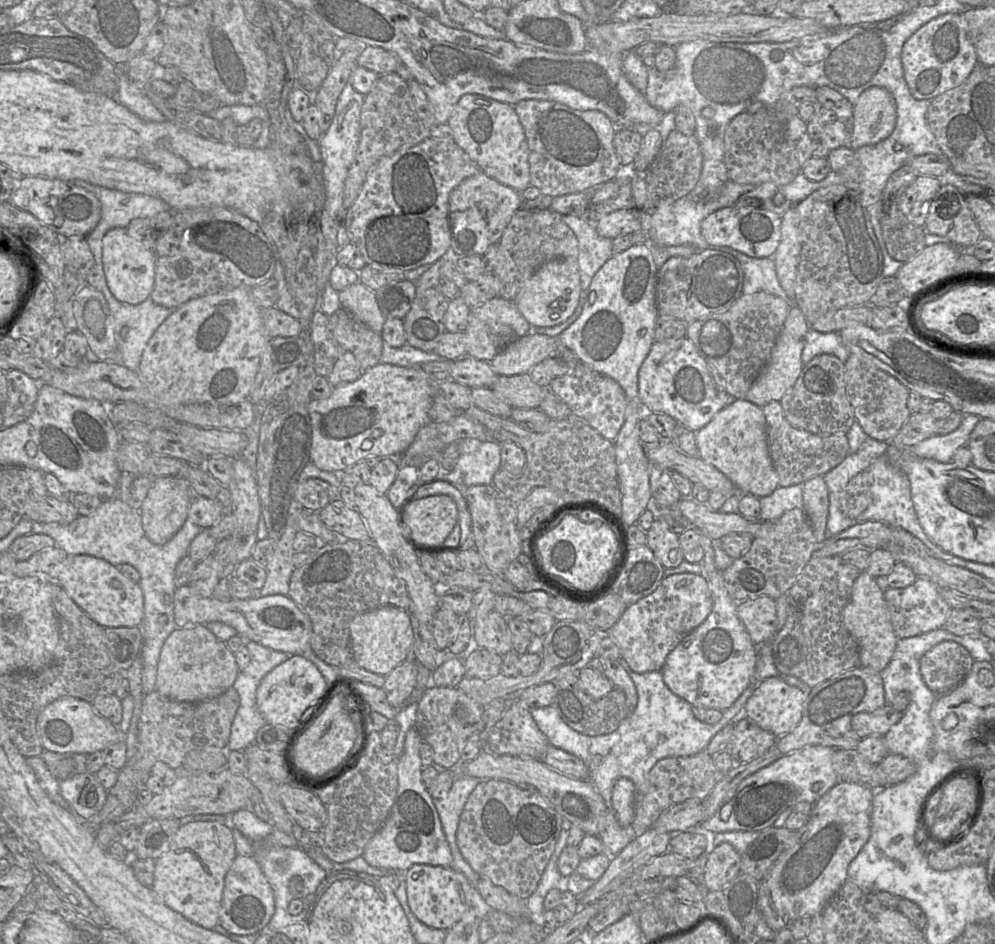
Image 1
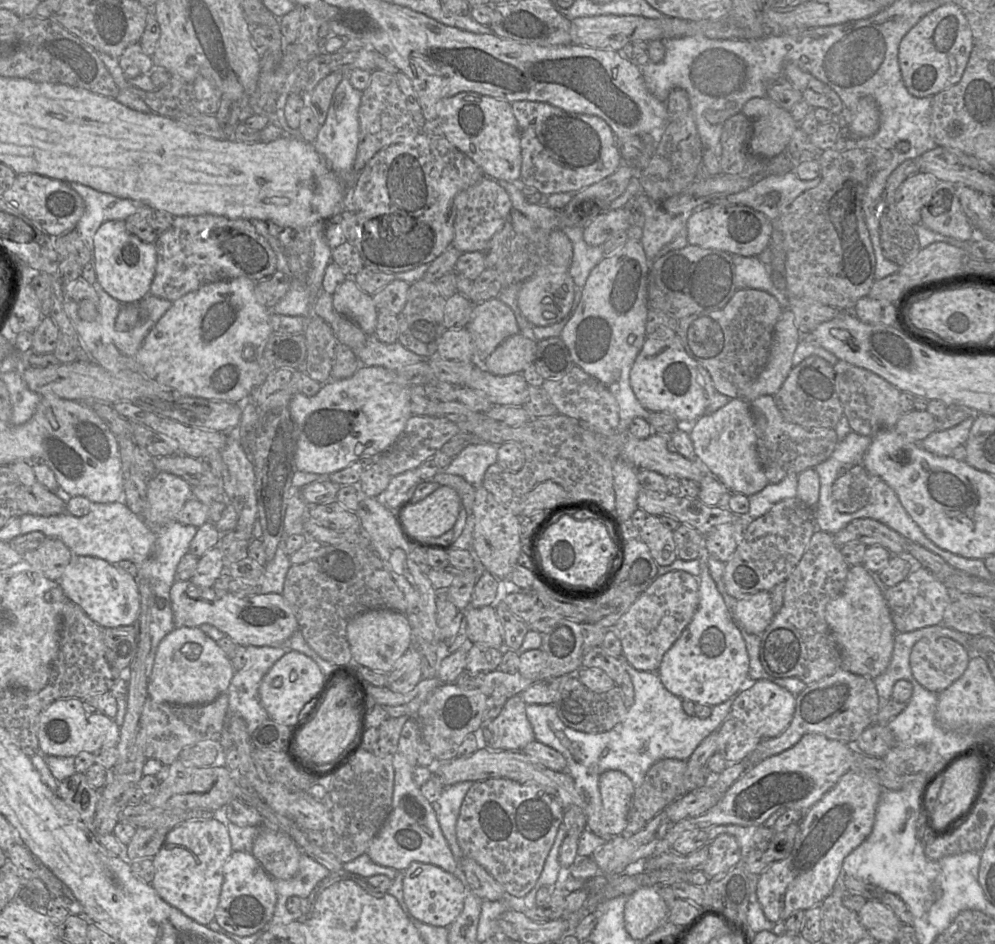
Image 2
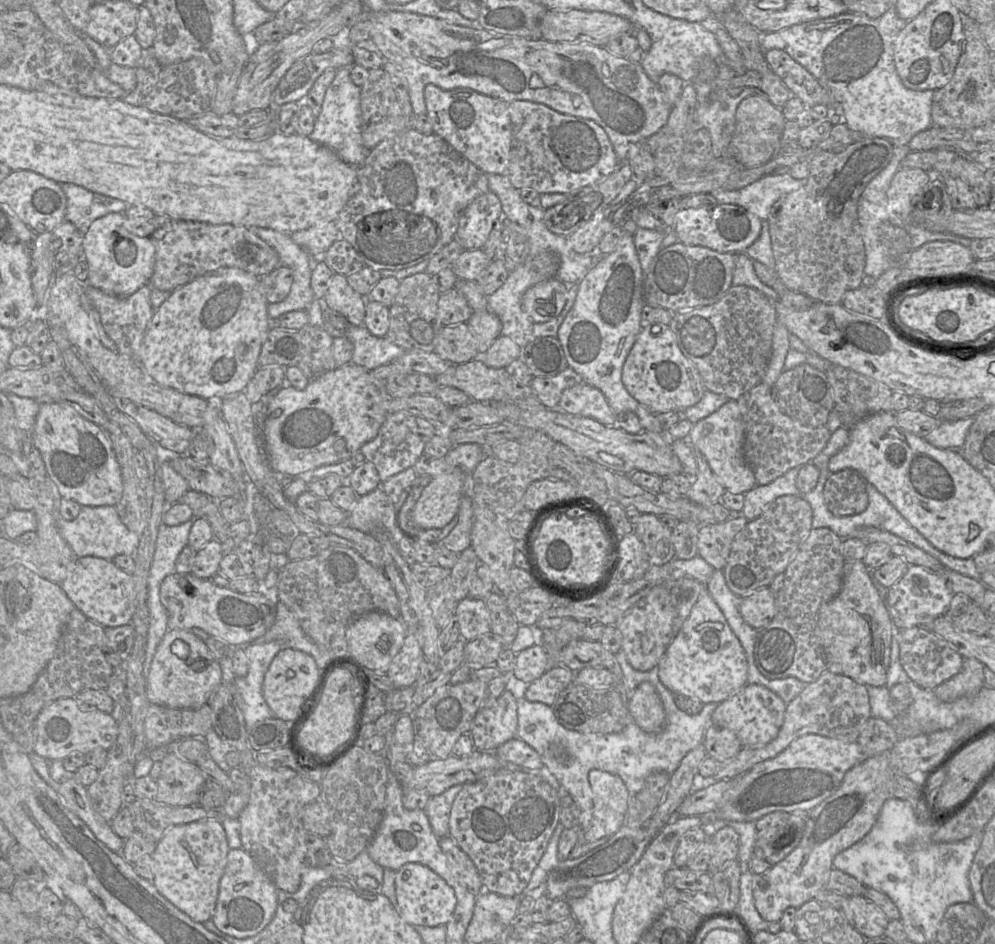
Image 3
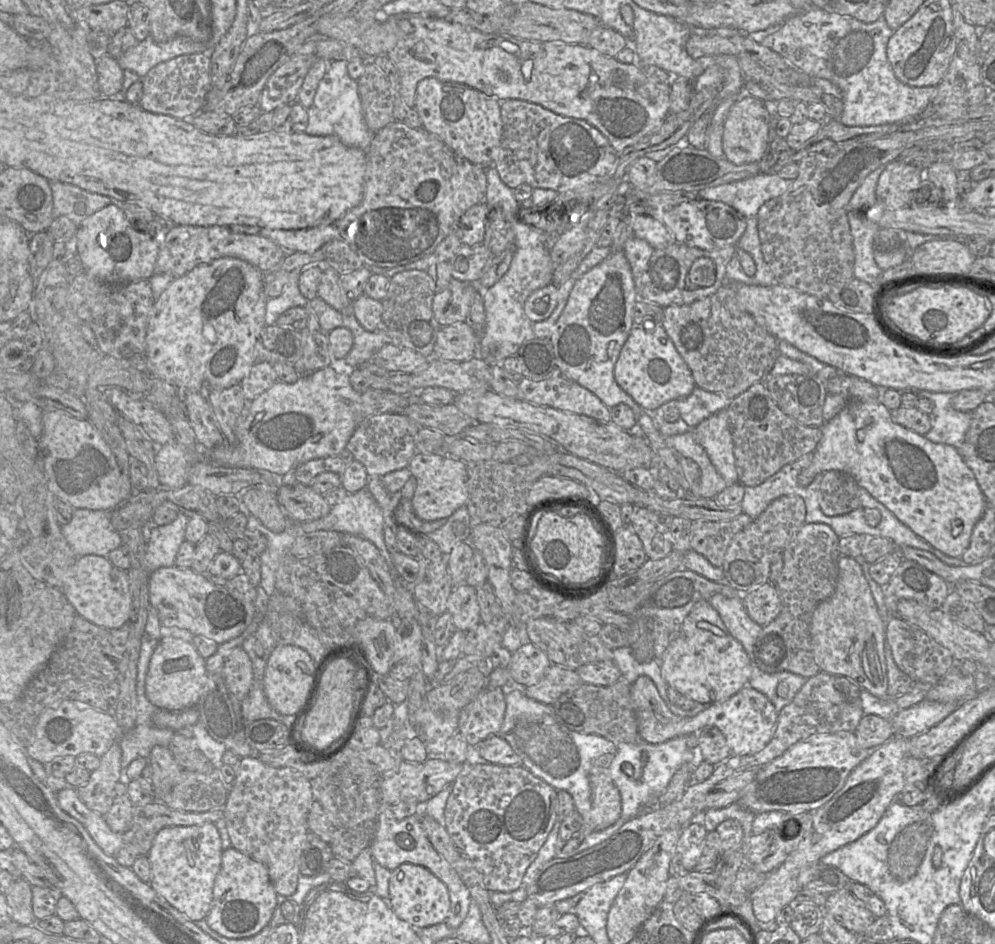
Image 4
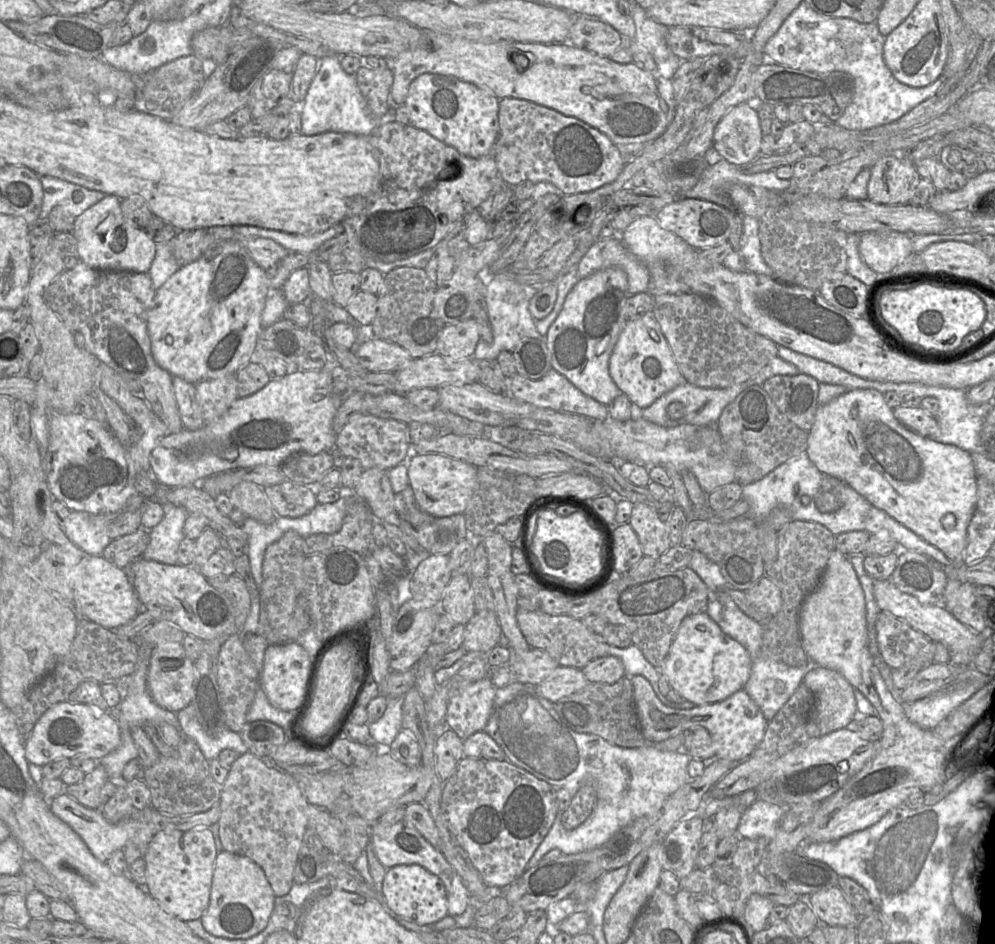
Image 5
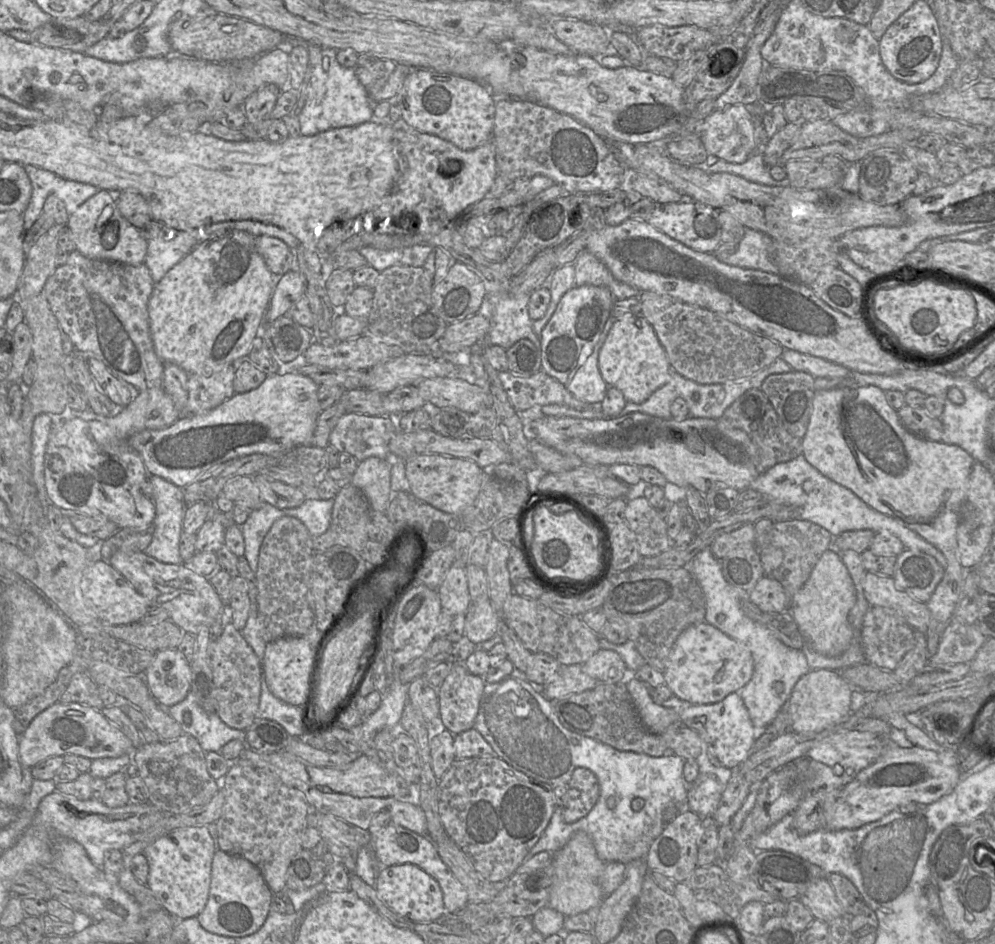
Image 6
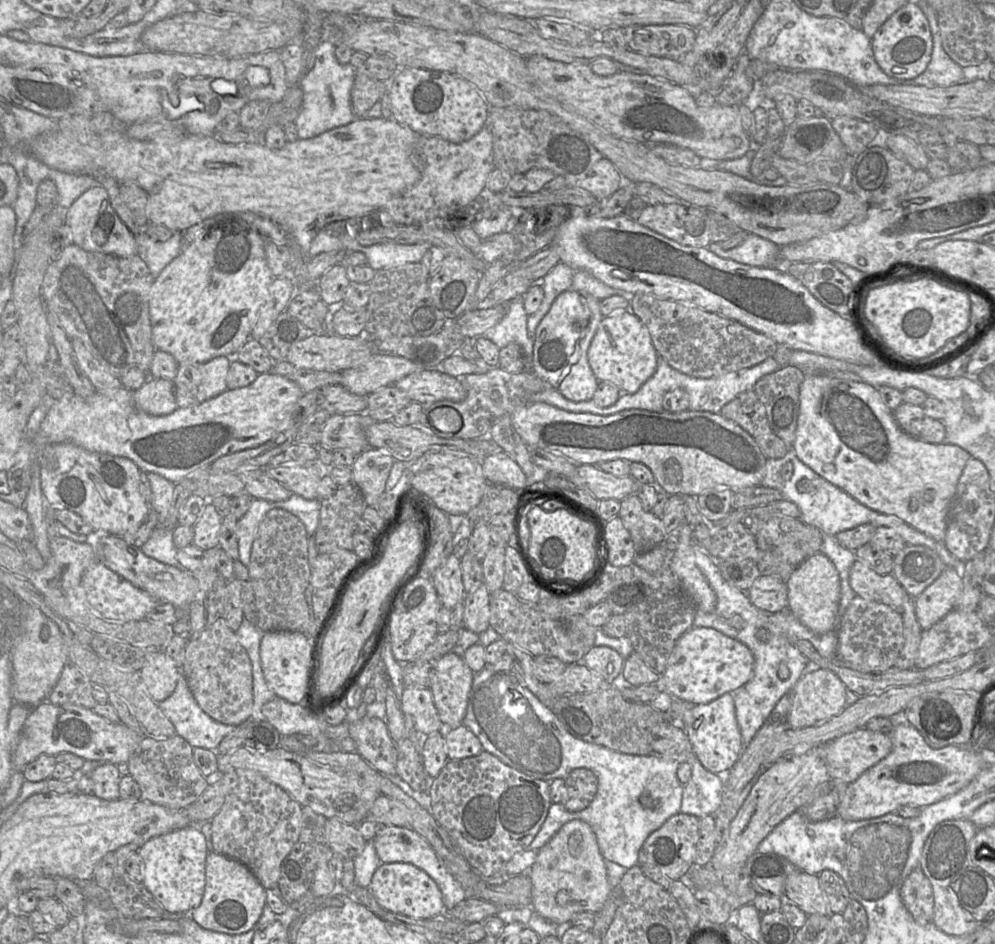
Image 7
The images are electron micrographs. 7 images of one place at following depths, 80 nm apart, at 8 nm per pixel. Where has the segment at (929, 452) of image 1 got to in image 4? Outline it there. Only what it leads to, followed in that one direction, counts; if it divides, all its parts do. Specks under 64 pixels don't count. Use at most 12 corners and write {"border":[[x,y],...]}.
{"border":[[913,392],[931,400],[931,442],[958,449],[971,412],[951,406],[955,394]]}

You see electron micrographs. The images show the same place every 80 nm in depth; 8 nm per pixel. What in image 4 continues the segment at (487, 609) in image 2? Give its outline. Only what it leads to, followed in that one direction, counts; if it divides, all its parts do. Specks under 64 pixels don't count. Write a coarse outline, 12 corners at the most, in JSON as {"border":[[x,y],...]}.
{"border":[[454,587],[447,612],[463,632],[481,623],[475,588]]}

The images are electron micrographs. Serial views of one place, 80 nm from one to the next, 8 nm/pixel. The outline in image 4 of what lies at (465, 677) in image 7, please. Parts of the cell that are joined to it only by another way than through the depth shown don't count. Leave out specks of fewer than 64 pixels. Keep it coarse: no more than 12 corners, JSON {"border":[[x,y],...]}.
{"border":[[486,687],[461,709],[458,732],[474,749],[499,734],[505,691]]}

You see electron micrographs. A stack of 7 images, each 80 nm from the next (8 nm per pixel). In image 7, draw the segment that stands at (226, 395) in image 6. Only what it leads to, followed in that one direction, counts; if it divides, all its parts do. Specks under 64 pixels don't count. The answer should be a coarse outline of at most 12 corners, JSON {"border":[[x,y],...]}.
{"border":[[227,356],[178,362],[177,406],[197,405],[226,391]]}

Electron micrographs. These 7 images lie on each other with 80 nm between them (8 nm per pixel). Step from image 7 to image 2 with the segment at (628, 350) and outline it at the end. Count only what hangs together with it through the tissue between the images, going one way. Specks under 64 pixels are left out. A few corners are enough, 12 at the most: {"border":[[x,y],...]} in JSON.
{"border":[[679,337],[646,338],[630,385],[649,412],[695,422],[716,393]]}

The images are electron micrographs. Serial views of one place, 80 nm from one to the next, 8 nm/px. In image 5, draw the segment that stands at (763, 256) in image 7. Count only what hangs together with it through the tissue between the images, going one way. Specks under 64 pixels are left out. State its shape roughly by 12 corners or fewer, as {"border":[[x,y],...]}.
{"border":[[742,216],[738,252],[723,264],[734,272],[775,278],[764,261],[759,220]]}

